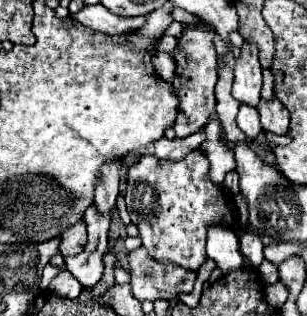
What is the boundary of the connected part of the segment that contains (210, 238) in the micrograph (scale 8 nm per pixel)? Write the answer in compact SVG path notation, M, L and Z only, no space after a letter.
M213 224L211 228L207 228L207 256L217 262L223 274L235 268L249 266L241 260L243 256L237 250L237 236L229 226L221 226L221 224Z

